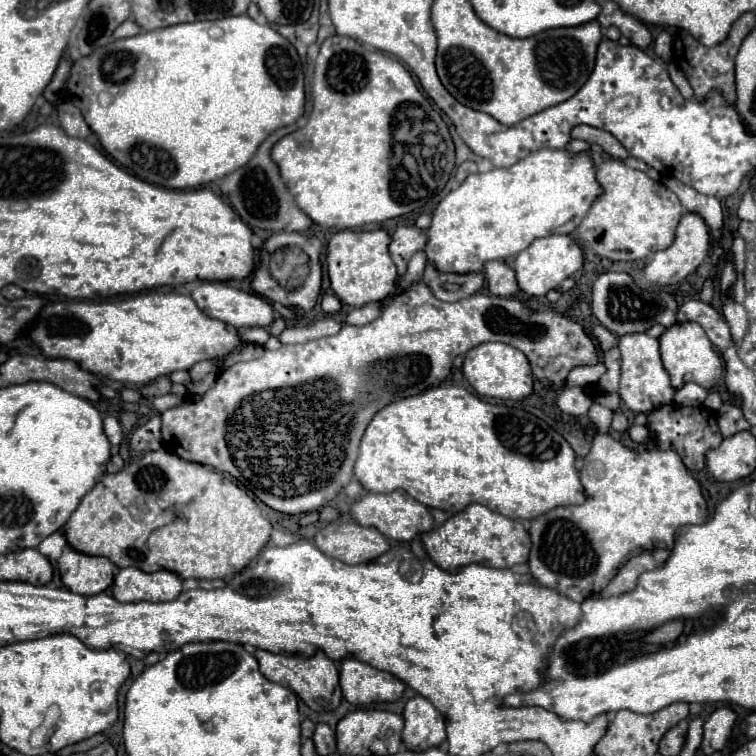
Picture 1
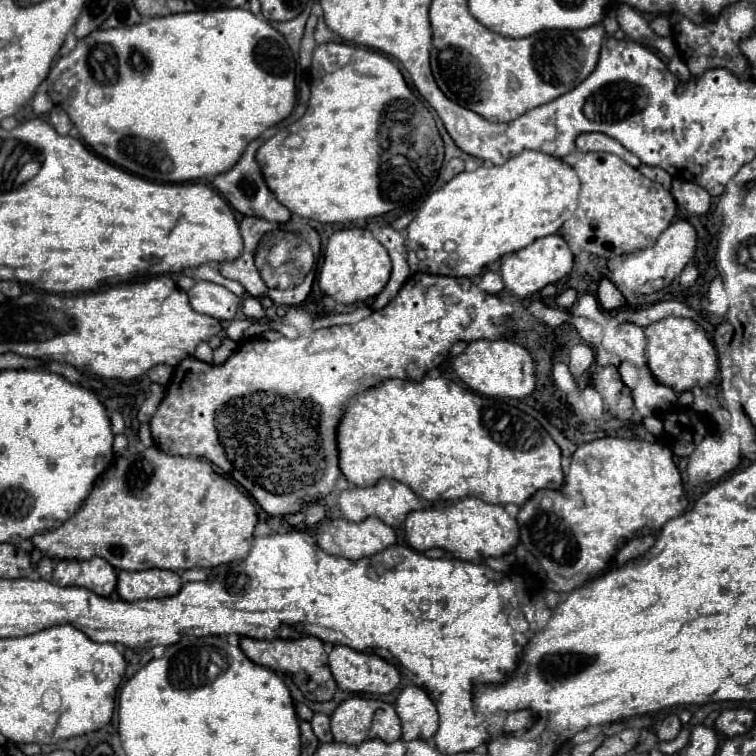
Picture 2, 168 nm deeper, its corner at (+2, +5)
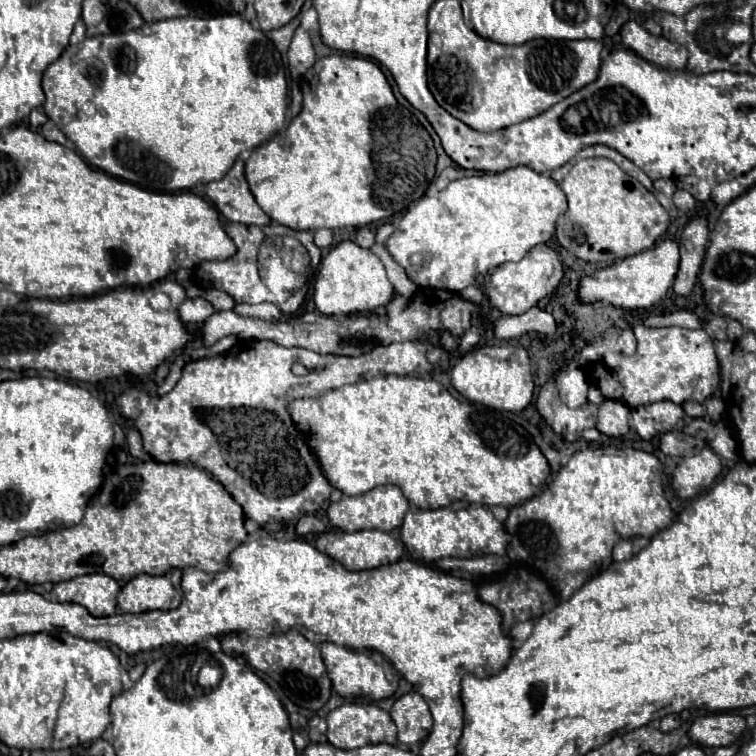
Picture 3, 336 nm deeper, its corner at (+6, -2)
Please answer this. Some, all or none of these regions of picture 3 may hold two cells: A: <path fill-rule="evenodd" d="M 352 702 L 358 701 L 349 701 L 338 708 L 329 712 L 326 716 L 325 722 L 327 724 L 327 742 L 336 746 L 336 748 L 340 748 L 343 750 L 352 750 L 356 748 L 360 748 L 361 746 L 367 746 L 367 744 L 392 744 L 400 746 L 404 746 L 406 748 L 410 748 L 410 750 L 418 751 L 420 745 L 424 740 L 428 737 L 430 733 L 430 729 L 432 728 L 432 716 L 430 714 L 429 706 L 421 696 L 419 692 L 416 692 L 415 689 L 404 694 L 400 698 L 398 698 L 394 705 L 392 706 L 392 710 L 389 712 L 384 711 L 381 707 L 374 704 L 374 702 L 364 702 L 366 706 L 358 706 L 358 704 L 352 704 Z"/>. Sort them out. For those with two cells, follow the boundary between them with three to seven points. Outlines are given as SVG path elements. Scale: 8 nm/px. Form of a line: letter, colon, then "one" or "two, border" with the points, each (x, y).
A: two, border (389, 712), (389, 716), (395, 725), (396, 738), (399, 743)

